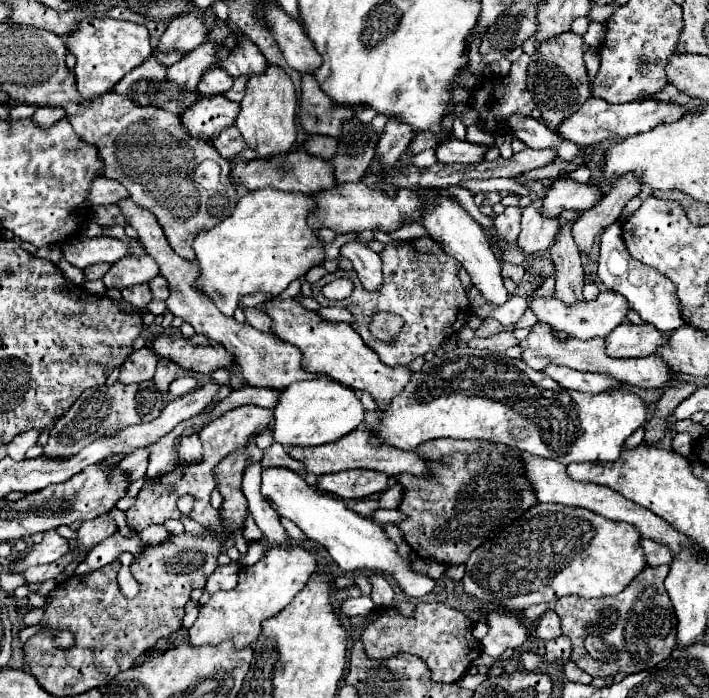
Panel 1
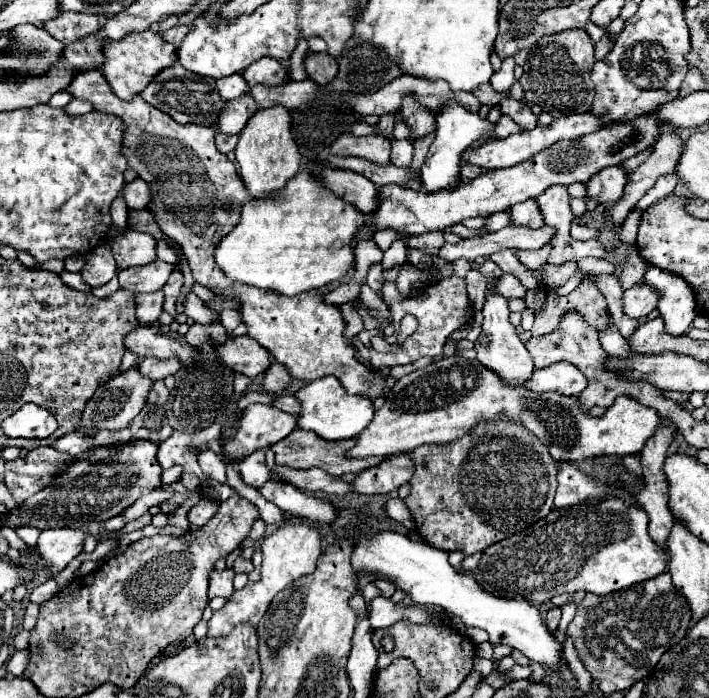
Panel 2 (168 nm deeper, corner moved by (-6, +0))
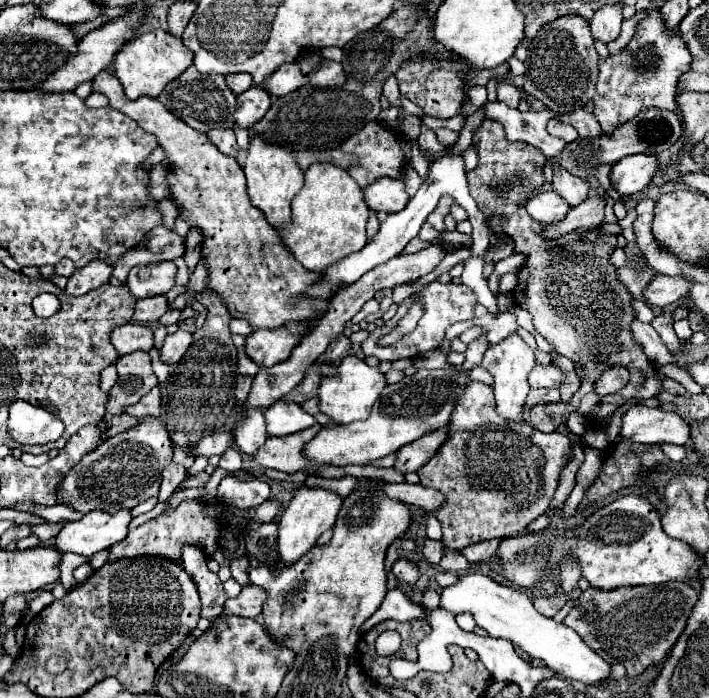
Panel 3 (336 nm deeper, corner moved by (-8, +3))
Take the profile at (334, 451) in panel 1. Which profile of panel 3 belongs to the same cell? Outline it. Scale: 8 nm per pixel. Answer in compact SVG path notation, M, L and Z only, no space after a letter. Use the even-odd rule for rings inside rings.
M314 425L310 429L296 431L292 435L268 437L266 443L256 451L254 461L260 467L270 467L284 473L296 473L306 465L314 465L312 461L304 459L302 449L304 449L304 443L308 443L320 429L322 425Z

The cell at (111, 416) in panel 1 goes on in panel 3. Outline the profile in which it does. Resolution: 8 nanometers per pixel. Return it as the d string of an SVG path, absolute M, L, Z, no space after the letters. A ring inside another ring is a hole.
M134 351L124 355L116 363L118 381L112 387L108 401L108 415L122 415L124 407L138 403L152 387L158 385L158 379L152 371L150 355L146 351Z

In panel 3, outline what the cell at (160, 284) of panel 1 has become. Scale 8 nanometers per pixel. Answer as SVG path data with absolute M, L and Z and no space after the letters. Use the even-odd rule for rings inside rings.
M194 227L186 235L186 255L184 255L190 271L194 271L196 263L200 259L200 247L202 247L202 231L198 227Z

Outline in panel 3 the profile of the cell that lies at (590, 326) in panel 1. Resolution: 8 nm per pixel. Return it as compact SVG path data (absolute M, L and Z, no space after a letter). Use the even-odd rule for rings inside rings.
M656 275L648 287L644 289L646 299L652 305L658 305L662 309L670 307L672 303L688 297L692 283L686 277L666 277L666 275Z

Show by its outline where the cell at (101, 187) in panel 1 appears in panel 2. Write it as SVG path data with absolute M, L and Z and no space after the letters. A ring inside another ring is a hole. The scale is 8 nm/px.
M136 178L136 180L132 180L132 182L126 182L120 194L124 196L126 206L128 206L128 208L134 208L134 210L146 208L148 202L150 202L150 190L148 190L146 182L142 182L140 178Z

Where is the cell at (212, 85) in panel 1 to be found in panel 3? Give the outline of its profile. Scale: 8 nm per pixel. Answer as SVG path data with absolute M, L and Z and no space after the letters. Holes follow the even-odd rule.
M232 73L232 75L226 75L226 85L236 93L244 93L246 89L252 87L252 75L248 73Z

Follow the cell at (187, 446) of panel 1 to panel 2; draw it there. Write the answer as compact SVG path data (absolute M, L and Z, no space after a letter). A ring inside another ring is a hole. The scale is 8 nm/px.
M212 450L200 452L198 454L198 464L200 464L200 468L202 468L202 472L204 472L206 478L212 478L212 480L222 482L222 484L226 482L226 468L224 468L220 456L214 454Z

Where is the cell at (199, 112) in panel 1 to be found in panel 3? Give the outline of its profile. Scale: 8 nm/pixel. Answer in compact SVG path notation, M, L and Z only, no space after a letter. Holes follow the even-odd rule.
M250 87L248 91L244 91L240 97L238 97L238 107L236 107L236 125L238 127L252 127L252 123L260 121L266 111L270 109L272 101L270 101L270 95L266 89L262 87Z

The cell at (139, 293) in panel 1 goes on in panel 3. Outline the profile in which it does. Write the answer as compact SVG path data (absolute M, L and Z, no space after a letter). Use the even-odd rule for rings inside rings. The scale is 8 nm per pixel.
M164 295L140 299L140 301L136 301L132 321L136 321L136 323L156 323L166 311L168 311L168 303L166 303Z

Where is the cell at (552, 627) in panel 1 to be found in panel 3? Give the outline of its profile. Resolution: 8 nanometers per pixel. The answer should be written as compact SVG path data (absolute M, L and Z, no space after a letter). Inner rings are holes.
M560 593L560 595L552 595L552 597L534 597L532 603L536 607L536 611L540 611L542 615L546 617L554 617L562 605L568 601L568 595L566 593Z

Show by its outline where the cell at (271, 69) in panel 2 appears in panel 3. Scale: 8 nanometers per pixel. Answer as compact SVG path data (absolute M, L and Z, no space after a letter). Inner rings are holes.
M284 63L284 67L278 67L264 83L264 89L270 95L284 97L308 83L308 75L304 75L298 67L298 63Z

